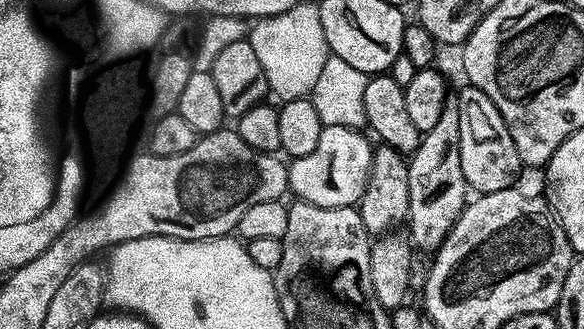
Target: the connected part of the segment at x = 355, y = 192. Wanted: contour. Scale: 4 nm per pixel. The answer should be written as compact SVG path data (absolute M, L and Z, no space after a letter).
M323 126L320 144L316 144L315 151L289 163L289 193L294 193L297 201L329 210L357 207L366 194L374 155L371 139L367 138L362 132L347 126Z

